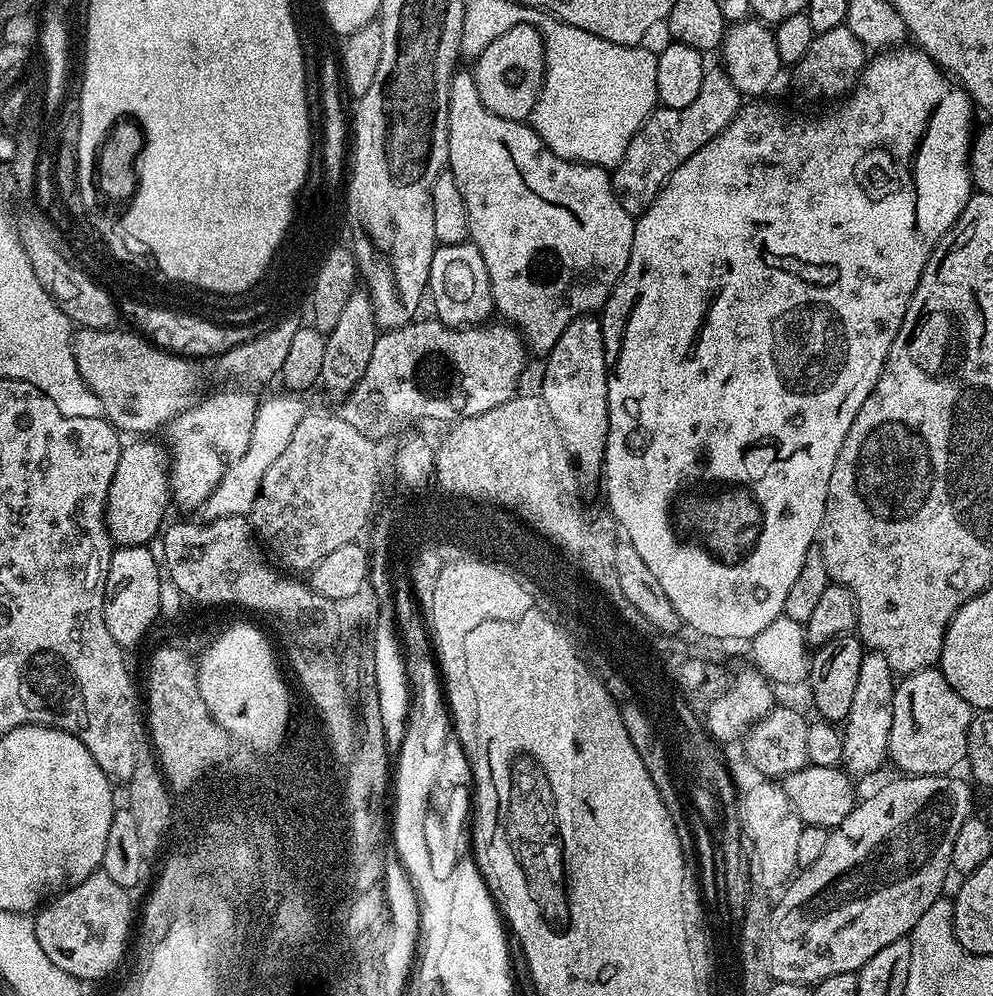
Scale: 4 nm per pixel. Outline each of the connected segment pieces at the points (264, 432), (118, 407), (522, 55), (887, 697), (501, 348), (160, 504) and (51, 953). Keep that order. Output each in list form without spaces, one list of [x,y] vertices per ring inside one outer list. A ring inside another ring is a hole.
[[[283,394],[276,396],[273,400],[268,400],[259,405],[256,409],[254,418],[254,428],[250,434],[250,444],[246,454],[238,458],[226,470],[226,474],[218,482],[218,486],[210,494],[209,498],[202,507],[203,519],[205,521],[217,520],[223,516],[242,516],[247,517],[252,510],[252,504],[255,502],[256,495],[259,492],[259,484],[262,482],[262,474],[286,450],[290,438],[294,435],[294,426],[302,422],[306,411],[306,405],[303,404],[301,397],[296,394]]]
[[[80,328],[72,338],[72,357],[86,386],[94,390],[105,420],[124,434],[152,434],[155,428],[163,429],[173,416],[186,411],[201,399],[197,361],[186,356],[174,356],[171,352],[163,352],[135,331],[116,331],[112,328]]]
[[[519,24],[506,30],[502,38],[483,45],[479,52],[474,75],[482,106],[498,114],[498,118],[527,121],[544,85],[544,43],[539,30],[529,24]]]
[[[865,651],[862,666],[858,666],[858,687],[854,689],[854,702],[842,728],[844,737],[843,767],[853,777],[859,778],[867,772],[876,772],[889,759],[888,743],[892,725],[892,707],[897,681],[890,662],[880,652]]]
[[[417,318],[401,328],[381,331],[374,342],[374,354],[362,378],[339,401],[338,415],[354,430],[366,434],[369,440],[380,442],[402,420],[448,420],[455,422],[462,416],[482,414],[517,395],[520,375],[530,353],[523,336],[513,325],[485,323],[483,326],[447,328],[435,318]]]
[[[152,438],[133,440],[136,440],[133,444],[125,443],[120,449],[118,467],[114,470],[108,501],[104,507],[104,521],[116,546],[148,546],[161,531],[165,523],[164,510],[170,506],[170,456],[165,445],[155,444]]]
[[[103,870],[91,872],[82,883],[63,889],[35,913],[38,942],[50,962],[75,980],[100,980],[124,960],[128,935],[134,932],[132,908],[134,900],[129,889],[118,886]]]

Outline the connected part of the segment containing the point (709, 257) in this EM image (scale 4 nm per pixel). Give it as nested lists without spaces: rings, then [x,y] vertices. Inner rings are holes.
[[[897,46],[891,50],[881,51],[867,61],[864,72],[856,81],[851,93],[843,97],[839,106],[832,106],[828,113],[819,120],[812,116],[809,120],[792,120],[776,104],[760,104],[764,102],[748,102],[743,105],[735,118],[710,142],[706,142],[678,170],[674,170],[672,177],[664,183],[664,189],[654,198],[652,205],[641,216],[635,217],[636,229],[634,242],[630,246],[630,262],[626,262],[626,270],[622,278],[614,286],[610,298],[602,309],[602,323],[604,325],[604,349],[608,363],[608,437],[604,443],[604,492],[608,495],[607,511],[618,521],[619,527],[626,535],[627,543],[642,554],[646,566],[654,578],[658,578],[666,598],[670,598],[670,606],[680,615],[681,621],[688,624],[696,632],[701,632],[704,638],[744,638],[752,641],[774,618],[778,618],[784,611],[786,594],[790,586],[794,586],[794,578],[802,570],[802,562],[806,562],[806,554],[810,546],[817,543],[821,528],[824,527],[824,511],[826,498],[830,490],[830,474],[834,474],[834,462],[838,458],[838,450],[842,450],[842,442],[846,442],[846,434],[850,434],[850,426],[862,410],[862,402],[874,390],[878,378],[884,369],[890,346],[902,326],[902,318],[910,306],[910,298],[922,278],[922,270],[926,262],[932,257],[936,244],[956,225],[956,219],[962,214],[966,202],[974,195],[972,173],[968,170],[968,154],[972,150],[974,123],[972,112],[974,105],[972,97],[966,89],[961,88],[947,72],[942,72],[925,52],[915,46]]]

